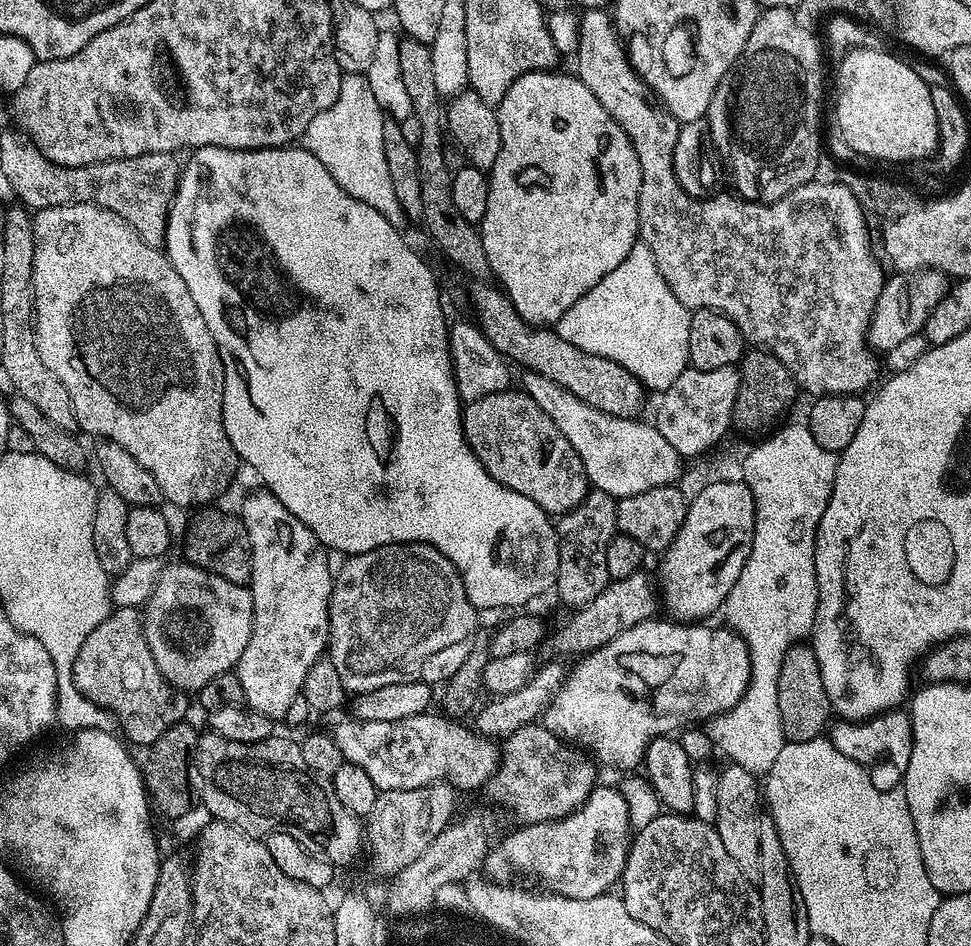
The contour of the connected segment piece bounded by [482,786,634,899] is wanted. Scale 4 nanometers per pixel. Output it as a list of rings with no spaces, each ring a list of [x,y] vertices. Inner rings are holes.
[[[597,786],[580,808],[561,820],[520,824],[501,842],[493,843],[482,868],[493,881],[509,881],[515,872],[525,872],[545,884],[549,893],[566,898],[590,899],[617,887],[624,875],[628,846],[634,829],[626,798],[615,787]]]

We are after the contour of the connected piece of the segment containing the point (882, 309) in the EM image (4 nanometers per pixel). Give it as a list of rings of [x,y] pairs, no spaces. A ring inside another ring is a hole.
[[[922,268],[918,272],[898,272],[885,279],[882,294],[878,294],[878,302],[874,306],[872,321],[866,337],[867,347],[880,354],[887,354],[898,346],[898,342],[911,336],[923,333],[926,318],[930,318],[930,310],[942,302],[950,287],[949,277],[933,268]]]

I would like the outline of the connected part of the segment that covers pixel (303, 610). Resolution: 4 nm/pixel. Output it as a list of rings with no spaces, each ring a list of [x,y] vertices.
[[[267,490],[259,491],[250,493],[241,502],[240,512],[238,511],[239,519],[248,532],[248,541],[250,542],[250,550],[252,551],[252,578],[250,581],[250,591],[252,594],[252,633],[250,634],[250,642],[246,642],[246,650],[242,650],[242,658],[236,664],[234,671],[238,682],[242,686],[244,704],[248,705],[252,700],[260,700],[260,704],[264,704],[264,700],[268,700],[268,712],[272,712],[270,719],[274,722],[280,722],[285,719],[281,716],[280,712],[287,716],[290,710],[290,702],[294,702],[294,698],[301,695],[310,666],[314,666],[314,662],[321,659],[329,647],[328,604],[332,601],[334,568],[328,565],[329,553],[326,551],[324,545],[320,543],[320,539],[302,521],[294,518],[294,514],[290,514],[290,510],[286,510],[286,506],[282,506],[282,502],[278,502],[278,498],[274,498],[272,492]]]

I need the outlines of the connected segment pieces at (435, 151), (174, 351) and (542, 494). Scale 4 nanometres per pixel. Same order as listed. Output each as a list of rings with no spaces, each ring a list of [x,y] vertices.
[[[411,38],[401,39],[398,46],[398,66],[402,69],[402,82],[406,85],[406,94],[410,94],[412,103],[412,115],[422,122],[422,138],[416,145],[416,157],[418,158],[418,175],[422,182],[422,224],[428,227],[432,240],[465,272],[468,276],[476,276],[477,281],[484,282],[490,276],[490,262],[486,262],[486,250],[482,250],[482,238],[480,229],[475,224],[466,222],[462,213],[454,207],[454,190],[452,189],[452,174],[450,166],[446,166],[444,149],[446,147],[446,128],[442,123],[442,97],[438,94],[438,86],[434,86],[434,65],[430,62],[430,47],[421,40]]]
[[[67,204],[66,206],[50,206],[49,208],[41,208],[32,217],[32,233],[34,234],[34,266],[32,267],[32,305],[36,308],[36,345],[38,346],[38,354],[42,354],[42,362],[50,370],[50,374],[54,374],[54,378],[58,378],[58,382],[62,382],[62,386],[66,386],[66,394],[70,394],[70,402],[74,406],[74,414],[76,415],[76,428],[79,431],[89,432],[90,435],[96,436],[100,440],[109,440],[110,442],[118,442],[118,446],[122,446],[122,450],[126,450],[126,454],[131,454],[135,460],[145,470],[150,470],[150,474],[154,474],[154,482],[158,482],[158,490],[161,497],[165,501],[169,500],[172,504],[177,504],[180,508],[192,508],[197,506],[208,506],[213,503],[215,496],[220,496],[232,484],[232,479],[236,476],[236,464],[238,465],[238,457],[234,446],[230,442],[230,438],[224,429],[224,419],[222,418],[222,398],[224,397],[224,367],[220,361],[218,354],[218,346],[214,342],[214,338],[210,334],[210,330],[206,330],[206,321],[202,318],[198,306],[194,303],[194,297],[191,296],[186,282],[182,282],[182,274],[178,274],[178,270],[174,270],[174,266],[168,257],[164,255],[161,249],[154,246],[146,246],[146,242],[142,242],[142,238],[138,238],[138,234],[130,227],[122,218],[118,218],[115,212],[99,208],[93,204]]]
[[[509,390],[498,394],[486,394],[486,398],[467,401],[462,408],[464,421],[464,437],[470,450],[482,462],[482,466],[499,484],[514,490],[518,494],[526,494],[538,507],[553,518],[577,508],[590,491],[588,475],[582,466],[582,458],[566,442],[566,434],[554,426],[550,414],[527,396],[522,390]]]

